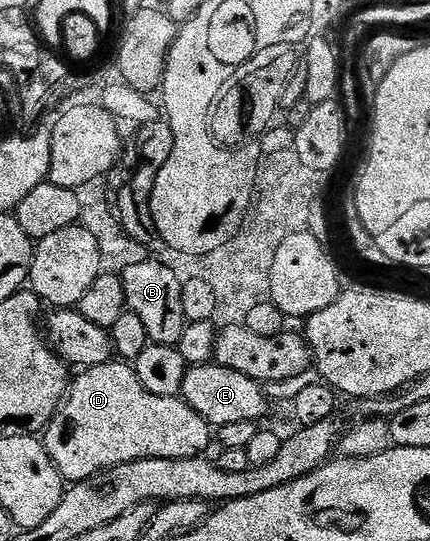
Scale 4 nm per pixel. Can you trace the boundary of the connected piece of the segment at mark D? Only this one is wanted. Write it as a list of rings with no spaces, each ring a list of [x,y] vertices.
[[[110,361],[86,367],[72,380],[65,402],[53,414],[53,420],[43,432],[43,442],[55,469],[59,469],[66,484],[90,482],[100,471],[112,472],[131,461],[151,457],[195,459],[206,454],[211,443],[211,424],[184,398],[175,395],[156,395],[143,389],[143,381],[125,361]]]

